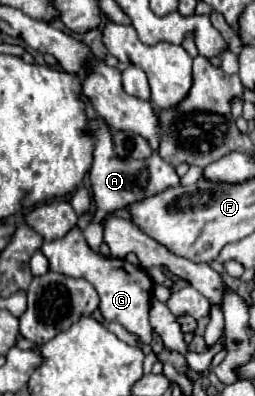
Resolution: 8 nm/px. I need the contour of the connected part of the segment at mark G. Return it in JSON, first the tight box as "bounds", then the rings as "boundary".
{"bounds":[42,226,152,348],"boundary":[[[74,226],[64,238],[44,242],[42,248],[44,256],[50,262],[52,272],[60,272],[66,276],[82,276],[86,278],[96,292],[100,294],[100,312],[106,318],[106,322],[120,322],[130,334],[138,336],[138,346],[142,348],[144,344],[150,344],[152,340],[152,328],[148,324],[148,306],[150,306],[150,294],[152,294],[152,278],[132,266],[128,260],[118,260],[118,258],[104,258],[100,254],[94,254],[78,226]]]}

